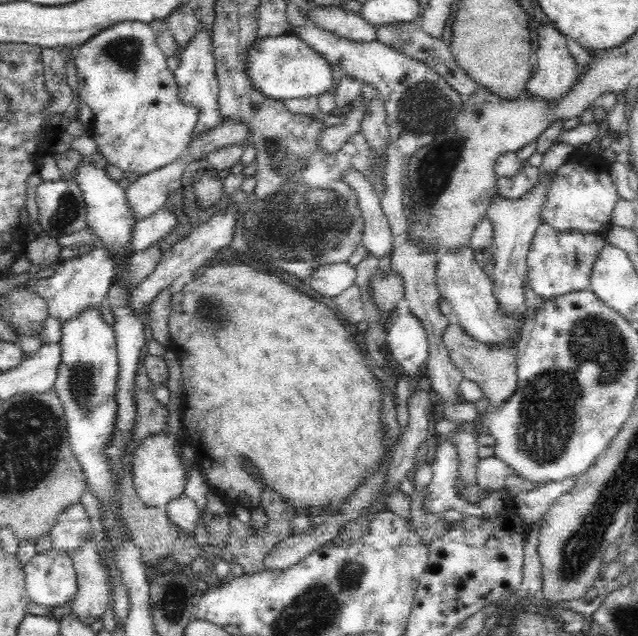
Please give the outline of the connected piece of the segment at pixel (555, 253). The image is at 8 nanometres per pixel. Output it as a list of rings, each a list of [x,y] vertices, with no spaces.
[[[540,222],[526,256],[526,286],[544,300],[576,290],[586,290],[590,284],[592,264],[605,244],[606,238],[602,233],[584,234],[580,230],[562,233]]]

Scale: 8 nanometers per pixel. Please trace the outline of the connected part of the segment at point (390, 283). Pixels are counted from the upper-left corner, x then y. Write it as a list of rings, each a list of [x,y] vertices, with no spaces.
[[[391,273],[389,276],[378,274],[371,282],[373,299],[379,308],[382,308],[383,320],[388,318],[390,310],[399,303],[403,303],[404,285],[398,275]]]

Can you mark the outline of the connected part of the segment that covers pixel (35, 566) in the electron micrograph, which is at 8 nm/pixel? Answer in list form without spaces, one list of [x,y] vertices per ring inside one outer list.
[[[50,549],[43,555],[34,555],[23,572],[30,602],[53,609],[76,594],[76,570],[65,551]]]

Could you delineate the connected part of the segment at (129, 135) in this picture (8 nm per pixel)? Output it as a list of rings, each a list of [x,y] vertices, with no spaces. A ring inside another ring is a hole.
[[[125,21],[119,24],[110,26],[108,29],[102,30],[95,37],[88,39],[83,45],[79,45],[75,49],[74,64],[77,70],[78,90],[80,91],[81,101],[87,104],[92,112],[94,112],[94,120],[90,123],[90,134],[94,134],[94,140],[97,148],[102,152],[102,156],[108,160],[108,164],[118,164],[122,170],[126,172],[136,172],[136,174],[148,174],[153,170],[158,170],[168,163],[174,162],[185,150],[191,142],[192,130],[195,129],[196,120],[199,117],[199,112],[191,104],[184,104],[179,99],[179,87],[176,82],[175,75],[172,71],[168,71],[166,67],[166,55],[161,50],[156,41],[156,36],[151,30],[149,24],[139,21]]]

